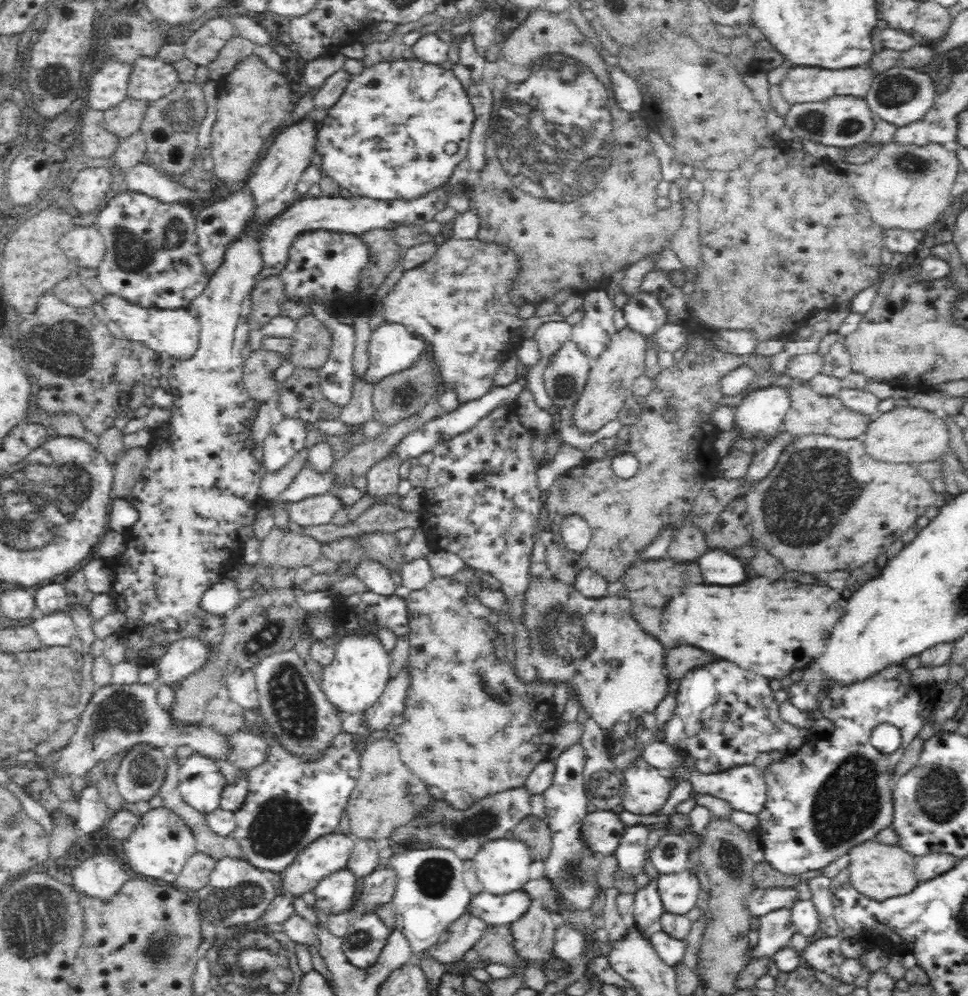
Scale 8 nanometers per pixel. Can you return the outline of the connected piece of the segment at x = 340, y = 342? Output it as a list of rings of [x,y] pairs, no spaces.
[[[298,300],[308,303],[314,313],[331,332],[331,349],[326,362],[319,369],[321,392],[333,404],[344,407],[352,398],[355,370],[352,360],[355,347],[355,332],[352,325],[340,323],[337,316],[330,314],[316,300]]]

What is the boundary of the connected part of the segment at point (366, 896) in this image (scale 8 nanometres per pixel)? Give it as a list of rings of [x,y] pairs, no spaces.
[[[388,868],[376,869],[364,877],[364,888],[356,898],[352,910],[356,912],[374,912],[382,905],[391,903],[396,888],[394,873]]]

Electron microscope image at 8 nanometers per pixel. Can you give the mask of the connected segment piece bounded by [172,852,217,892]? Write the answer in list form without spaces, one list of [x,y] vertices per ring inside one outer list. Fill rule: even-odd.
[[[195,853],[178,874],[172,887],[184,887],[194,891],[199,891],[209,884],[210,872],[214,870],[217,860],[203,853]]]

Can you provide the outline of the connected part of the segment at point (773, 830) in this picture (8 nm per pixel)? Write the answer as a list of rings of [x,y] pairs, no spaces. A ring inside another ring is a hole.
[[[904,666],[895,667],[894,669],[887,669],[884,672],[880,672],[878,676],[874,678],[868,678],[864,682],[859,684],[852,684],[852,686],[836,686],[830,690],[828,698],[822,702],[820,706],[820,713],[829,720],[832,720],[834,724],[834,730],[825,737],[818,735],[818,740],[814,744],[814,748],[805,749],[798,748],[794,751],[789,752],[787,758],[780,760],[780,762],[772,762],[763,771],[763,775],[767,784],[767,800],[764,806],[764,810],[757,814],[758,824],[762,827],[760,834],[762,834],[762,844],[764,844],[764,858],[766,862],[782,874],[800,876],[803,873],[809,871],[820,871],[825,867],[829,866],[832,862],[835,862],[840,857],[848,854],[848,849],[855,844],[860,844],[862,841],[870,840],[874,838],[875,834],[883,828],[891,826],[891,820],[893,819],[893,803],[891,802],[891,790],[892,783],[894,782],[894,766],[900,761],[902,755],[908,744],[918,737],[919,731],[922,729],[924,724],[932,718],[932,709],[934,708],[934,698],[931,694],[927,693],[922,688],[912,688],[909,676],[911,675]],[[888,723],[892,726],[896,726],[901,732],[901,743],[900,748],[897,751],[891,752],[890,754],[881,753],[877,748],[874,748],[871,743],[872,730],[879,724]]]

